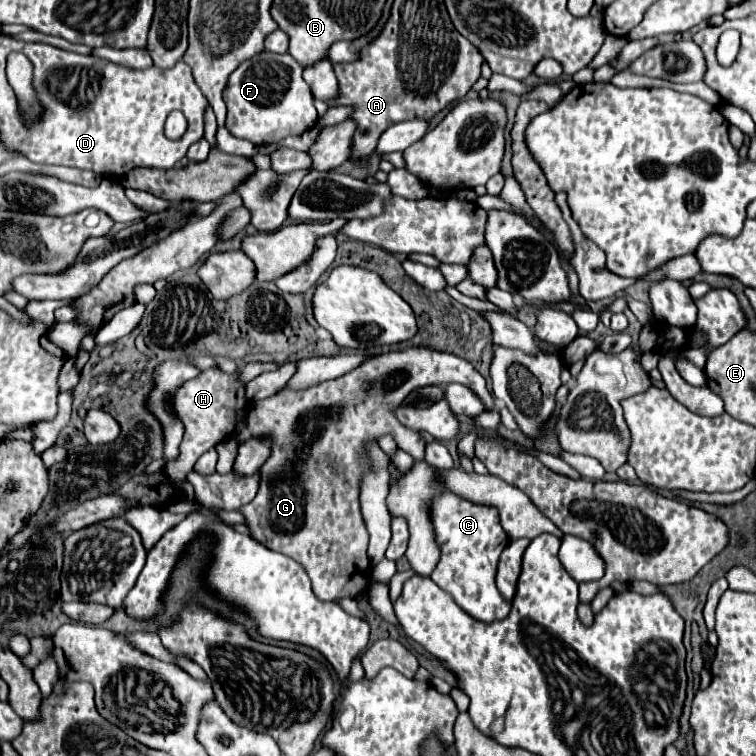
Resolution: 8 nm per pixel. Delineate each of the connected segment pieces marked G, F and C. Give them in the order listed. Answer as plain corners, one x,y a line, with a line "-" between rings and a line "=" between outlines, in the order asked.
405,349
405,351
389,351
377,355
375,359
363,363
363,367
357,367
355,371
339,379
329,379
299,391
285,387
283,391
267,399
255,401
249,407
249,411
245,411
239,417
239,429
237,429
239,441
255,435
273,437
271,457
261,467
259,493
251,503
241,507
249,535
267,549
283,553
301,563
309,573
309,579
313,583
313,593
317,599
321,601
339,601
343,597
357,599
367,591
371,581
371,561
367,557
369,535
359,511
359,481
361,473
367,469
365,459
357,457
361,455
361,445
389,433
398,448
411,455
414,460
422,461
425,455
425,440
419,431
403,427
391,415
391,407
395,407
395,403
399,401
405,401
405,397
419,387
443,385
443,383
459,383
469,387
481,399
485,411
493,411
495,407
493,395
487,391
483,375
467,359
427,349
=
261,51
243,61
227,81
223,99
227,103
225,127
231,135
247,139
255,145
279,143
289,135
301,135
309,131
317,121
313,107
313,95
303,79
303,67
289,55
277,55
=
443,491
433,497
431,525
435,541
439,545
441,557
431,573
431,579
447,591
455,603
479,621
501,621
509,615
511,603
503,599
495,585
495,573
499,555
509,545
509,537
499,523
499,511
495,507
485,507
463,499
451,491

